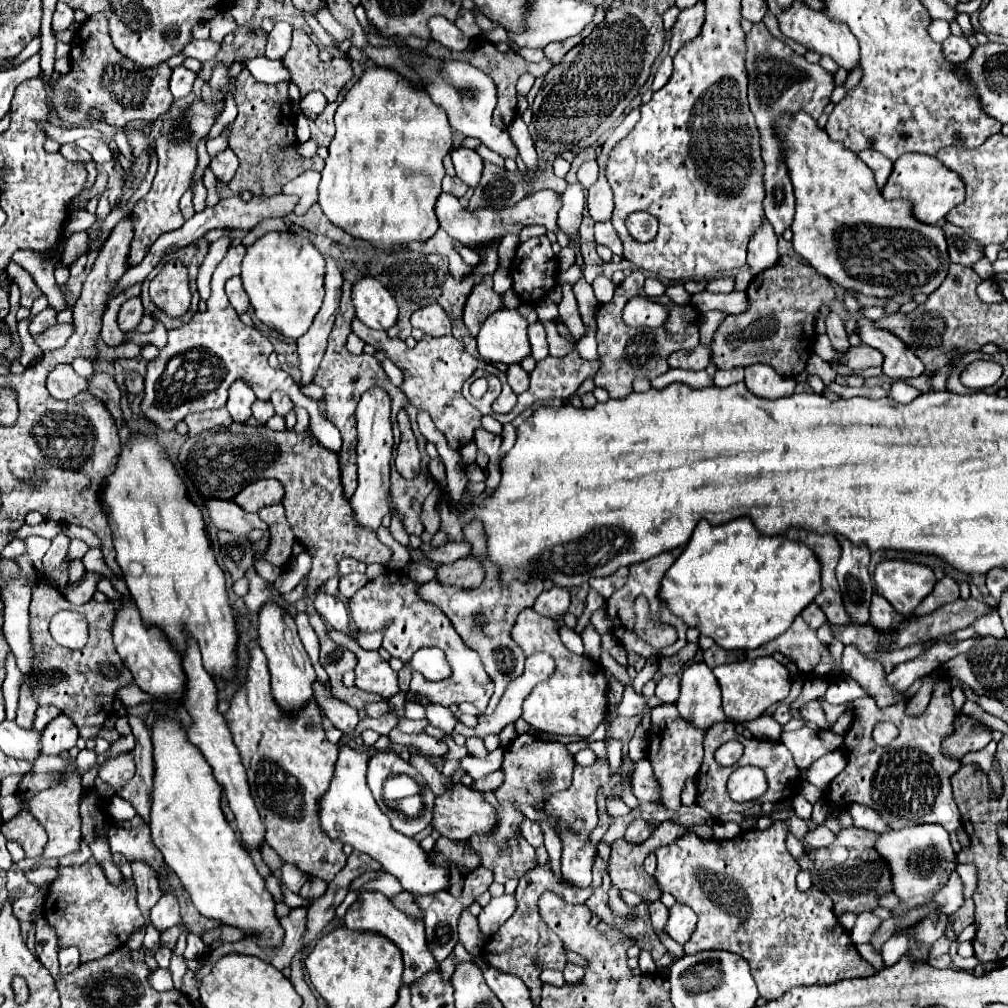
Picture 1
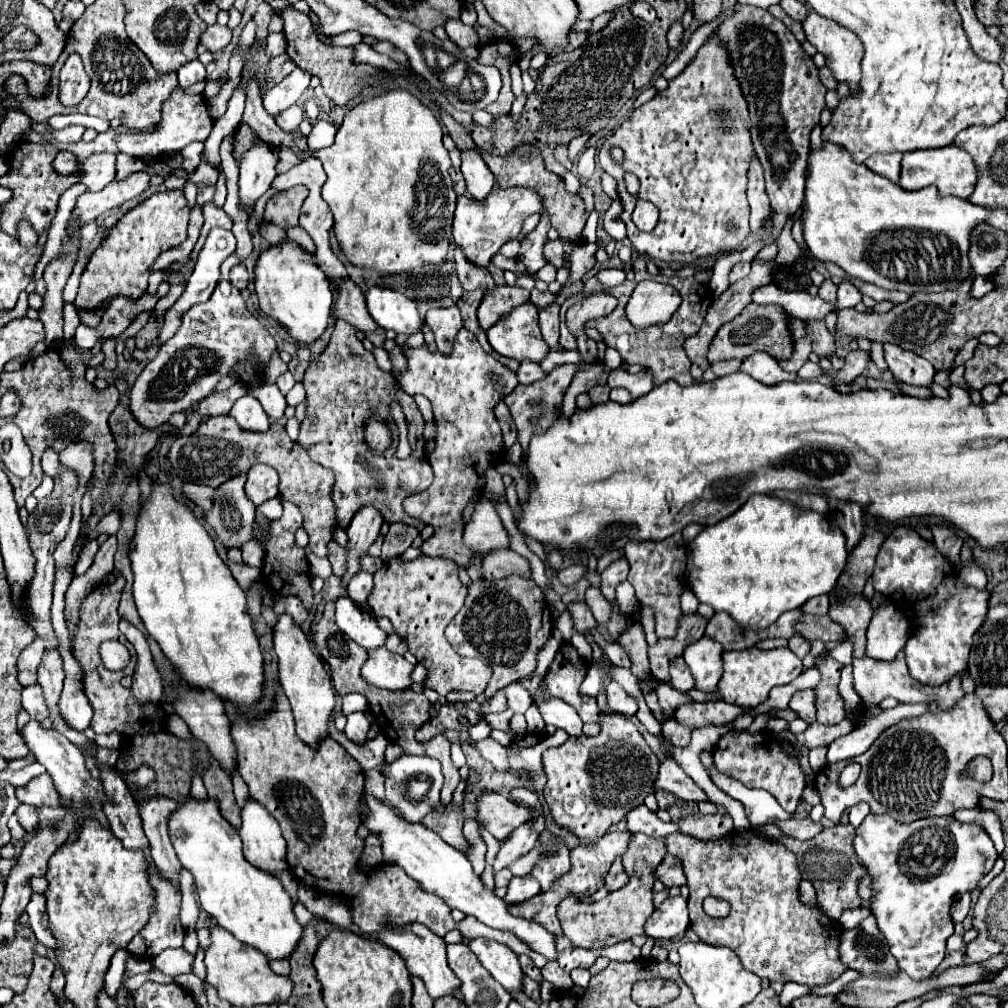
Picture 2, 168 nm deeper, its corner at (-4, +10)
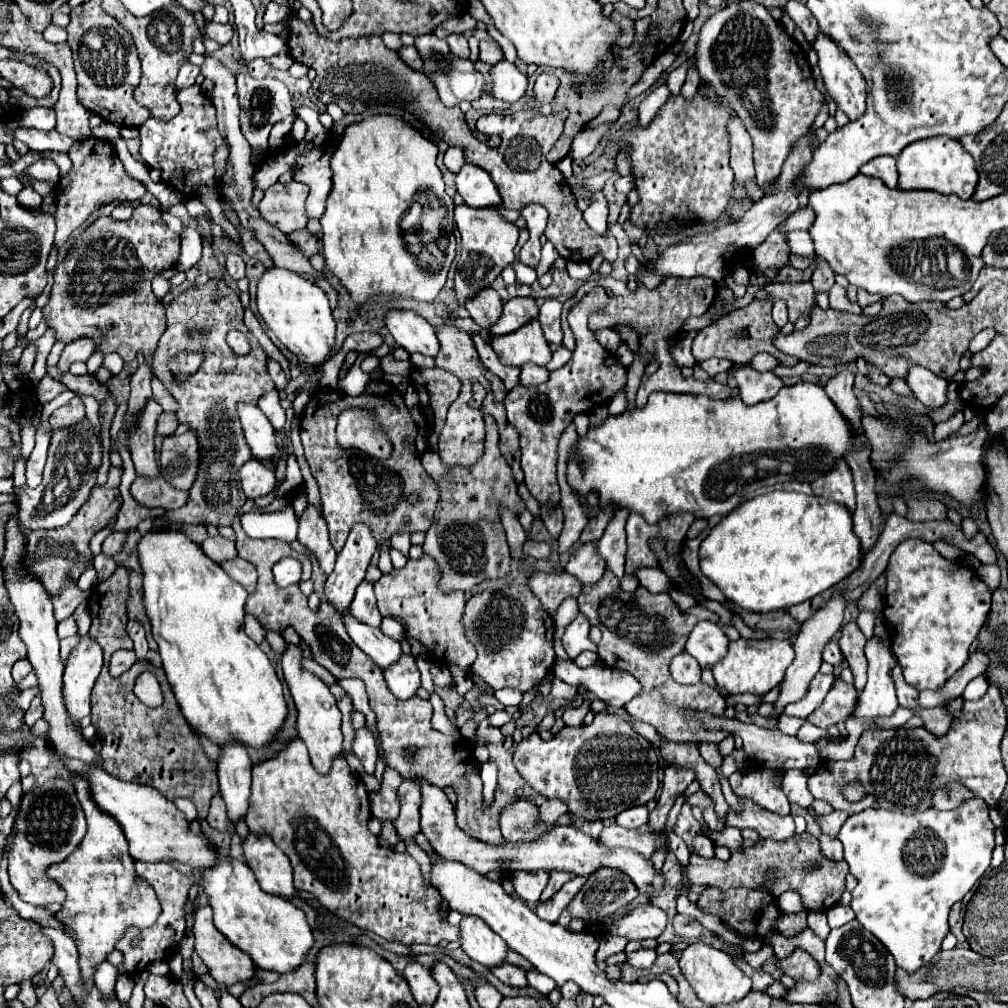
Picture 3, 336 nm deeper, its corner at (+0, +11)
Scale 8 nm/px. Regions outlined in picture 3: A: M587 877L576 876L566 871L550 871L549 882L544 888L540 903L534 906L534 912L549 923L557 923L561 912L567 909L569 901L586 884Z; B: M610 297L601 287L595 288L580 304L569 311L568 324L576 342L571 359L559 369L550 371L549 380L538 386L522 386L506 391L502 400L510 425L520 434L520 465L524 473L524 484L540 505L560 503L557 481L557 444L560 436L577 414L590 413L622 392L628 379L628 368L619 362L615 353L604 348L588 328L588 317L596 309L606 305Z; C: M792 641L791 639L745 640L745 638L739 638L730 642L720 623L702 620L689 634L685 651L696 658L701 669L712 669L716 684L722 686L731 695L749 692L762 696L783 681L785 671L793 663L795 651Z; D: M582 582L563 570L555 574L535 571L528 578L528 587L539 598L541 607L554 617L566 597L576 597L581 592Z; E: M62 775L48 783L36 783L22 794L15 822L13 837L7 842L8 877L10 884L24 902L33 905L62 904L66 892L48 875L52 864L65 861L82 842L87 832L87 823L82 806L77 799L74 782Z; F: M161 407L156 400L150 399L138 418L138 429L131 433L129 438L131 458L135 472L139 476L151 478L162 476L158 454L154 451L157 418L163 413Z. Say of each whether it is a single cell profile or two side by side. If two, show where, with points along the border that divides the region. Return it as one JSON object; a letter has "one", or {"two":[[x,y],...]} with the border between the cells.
{"A":{"two":[[576,877],[566,882],[549,899],[540,902]]},"B":"one","C":{"two":[[729,640],[726,652],[711,668]]},"D":"one","E":"one","F":"one"}

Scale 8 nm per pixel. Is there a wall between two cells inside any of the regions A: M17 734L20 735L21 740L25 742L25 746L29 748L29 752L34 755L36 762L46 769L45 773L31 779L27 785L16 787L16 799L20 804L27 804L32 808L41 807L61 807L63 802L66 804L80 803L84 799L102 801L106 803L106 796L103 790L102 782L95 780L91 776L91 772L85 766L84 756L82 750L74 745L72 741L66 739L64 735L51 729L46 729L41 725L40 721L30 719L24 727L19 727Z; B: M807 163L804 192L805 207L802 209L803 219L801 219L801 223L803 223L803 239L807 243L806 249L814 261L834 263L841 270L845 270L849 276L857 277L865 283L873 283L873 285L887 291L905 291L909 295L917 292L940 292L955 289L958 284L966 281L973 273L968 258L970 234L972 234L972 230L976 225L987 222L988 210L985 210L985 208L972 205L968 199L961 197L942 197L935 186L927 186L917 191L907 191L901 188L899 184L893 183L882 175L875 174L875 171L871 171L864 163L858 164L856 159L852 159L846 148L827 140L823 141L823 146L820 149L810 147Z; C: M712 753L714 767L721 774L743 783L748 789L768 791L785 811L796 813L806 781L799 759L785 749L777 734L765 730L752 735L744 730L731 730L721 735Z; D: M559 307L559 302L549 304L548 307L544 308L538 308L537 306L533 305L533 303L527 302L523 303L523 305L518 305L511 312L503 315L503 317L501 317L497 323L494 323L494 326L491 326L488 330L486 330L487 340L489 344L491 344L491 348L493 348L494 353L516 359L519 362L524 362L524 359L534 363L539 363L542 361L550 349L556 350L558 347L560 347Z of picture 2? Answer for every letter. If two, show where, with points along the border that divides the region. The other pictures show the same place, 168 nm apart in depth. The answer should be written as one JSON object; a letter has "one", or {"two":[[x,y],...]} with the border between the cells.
{"A":{"two":[[45,772],[49,775],[63,801]]},"B":"one","C":"one","D":{"two":[[540,308],[537,313],[538,329],[544,342],[550,348]]}}

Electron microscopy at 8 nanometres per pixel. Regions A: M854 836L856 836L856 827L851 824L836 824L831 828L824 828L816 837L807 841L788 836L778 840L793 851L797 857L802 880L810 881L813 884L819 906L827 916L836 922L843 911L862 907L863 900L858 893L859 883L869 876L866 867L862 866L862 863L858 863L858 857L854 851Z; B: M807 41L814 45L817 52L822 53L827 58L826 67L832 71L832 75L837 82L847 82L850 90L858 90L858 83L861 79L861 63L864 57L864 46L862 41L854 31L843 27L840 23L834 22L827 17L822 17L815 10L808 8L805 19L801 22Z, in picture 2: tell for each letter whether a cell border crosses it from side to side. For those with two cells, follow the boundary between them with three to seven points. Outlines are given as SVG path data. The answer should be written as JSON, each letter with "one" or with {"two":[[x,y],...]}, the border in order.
{"A":"one","B":"one"}

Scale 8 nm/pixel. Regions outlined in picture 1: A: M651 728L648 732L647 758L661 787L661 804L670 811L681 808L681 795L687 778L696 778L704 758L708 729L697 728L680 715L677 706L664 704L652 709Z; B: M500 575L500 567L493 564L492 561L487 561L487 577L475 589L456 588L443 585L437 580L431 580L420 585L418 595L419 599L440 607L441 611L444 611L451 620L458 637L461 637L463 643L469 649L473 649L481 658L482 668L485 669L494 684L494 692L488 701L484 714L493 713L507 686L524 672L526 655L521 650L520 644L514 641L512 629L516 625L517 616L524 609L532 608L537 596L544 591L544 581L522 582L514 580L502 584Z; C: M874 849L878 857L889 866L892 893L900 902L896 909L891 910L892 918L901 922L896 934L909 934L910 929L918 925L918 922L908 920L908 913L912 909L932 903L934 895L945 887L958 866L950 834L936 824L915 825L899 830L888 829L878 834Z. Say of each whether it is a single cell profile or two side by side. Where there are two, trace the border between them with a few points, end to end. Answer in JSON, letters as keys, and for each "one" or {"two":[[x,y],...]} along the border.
{"A":"one","B":"one","C":"one"}

